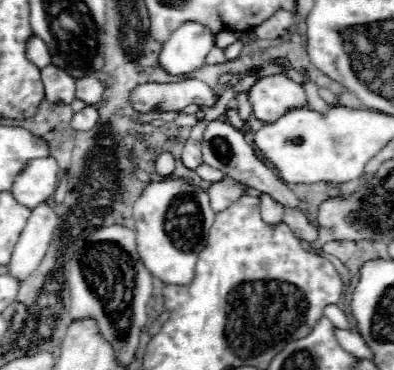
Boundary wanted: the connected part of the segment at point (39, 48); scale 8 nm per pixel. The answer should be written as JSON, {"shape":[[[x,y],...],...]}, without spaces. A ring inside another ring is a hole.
{"shape":[[[35,34],[27,40],[27,60],[31,64],[35,64],[39,70],[43,70],[51,62],[51,56],[49,56],[45,42]]]}

